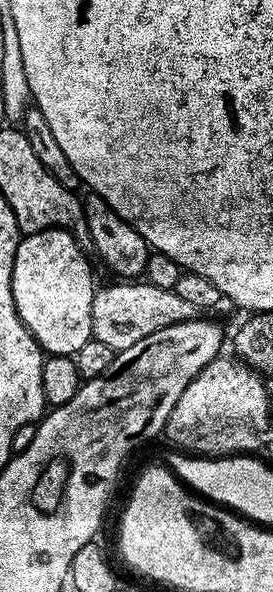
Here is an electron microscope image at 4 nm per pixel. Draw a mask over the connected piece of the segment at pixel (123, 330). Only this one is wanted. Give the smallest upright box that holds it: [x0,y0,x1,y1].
[92,282,196,352]

